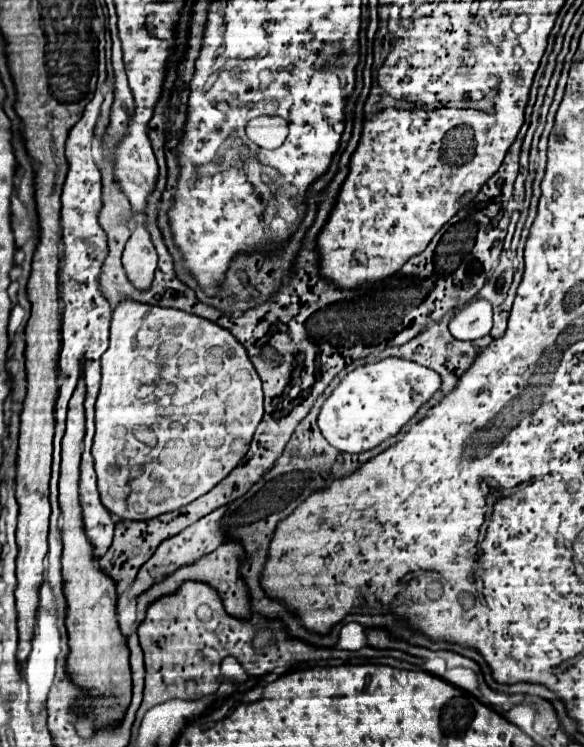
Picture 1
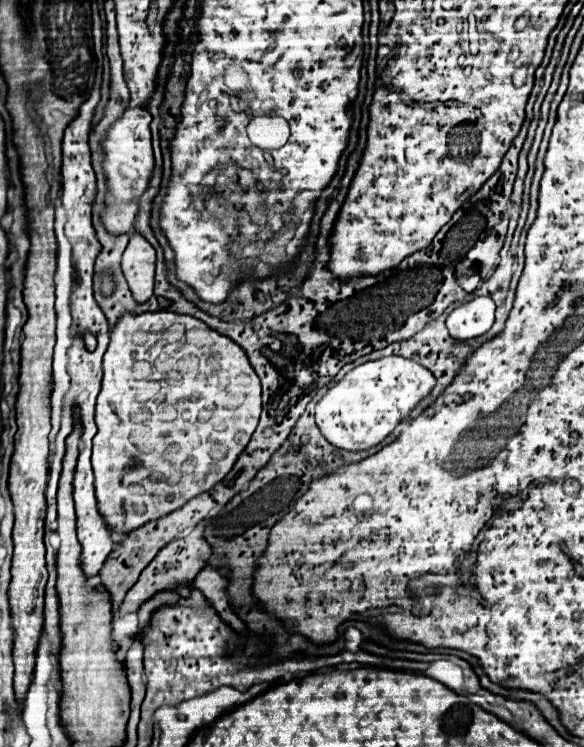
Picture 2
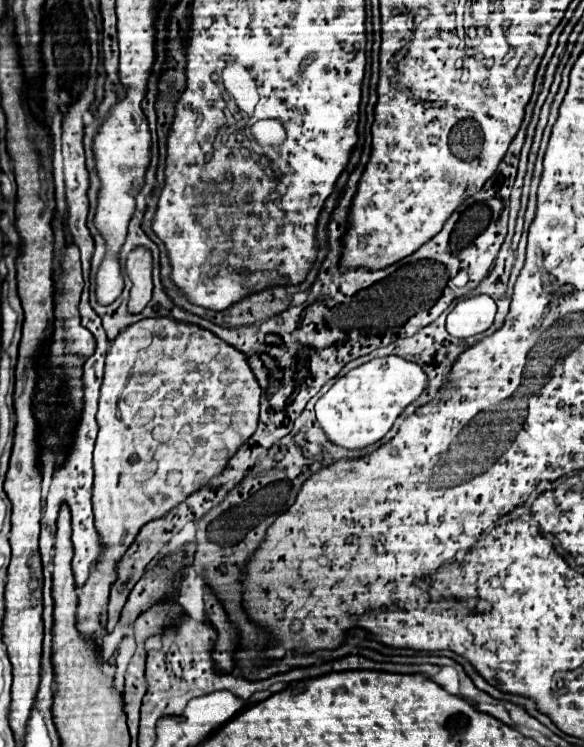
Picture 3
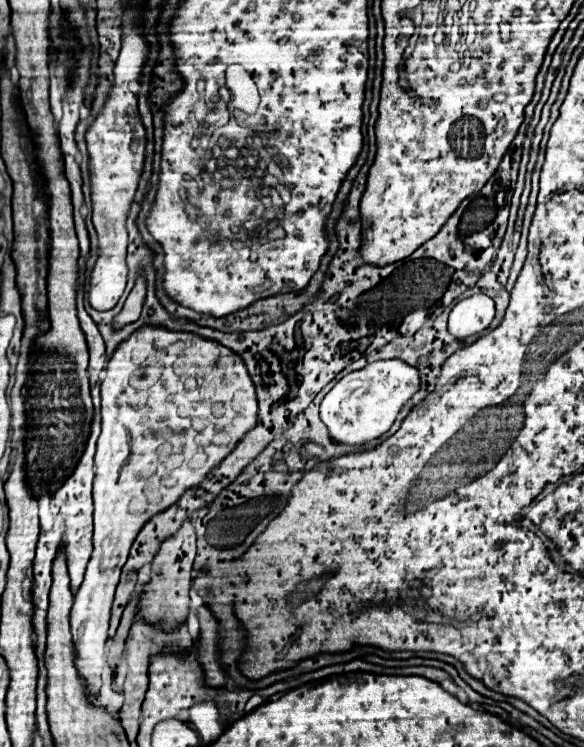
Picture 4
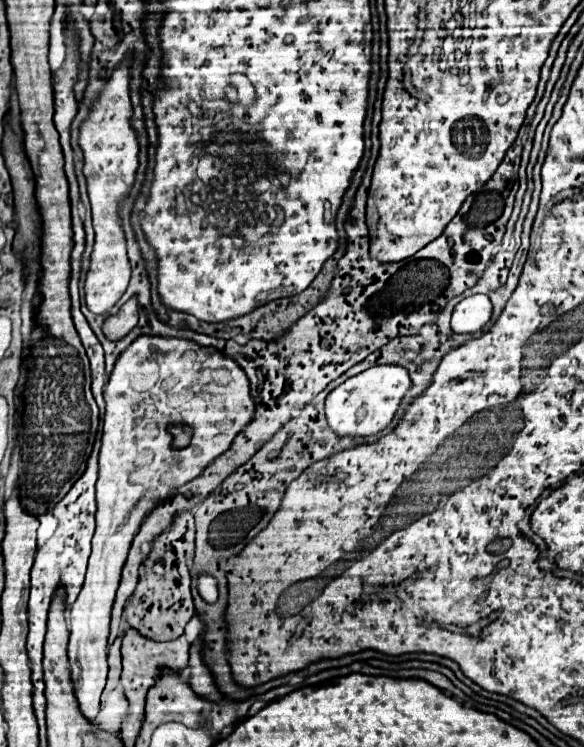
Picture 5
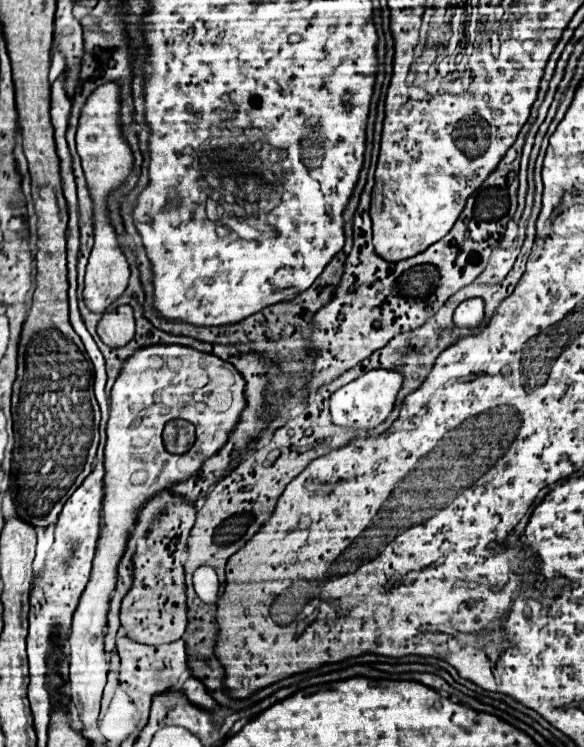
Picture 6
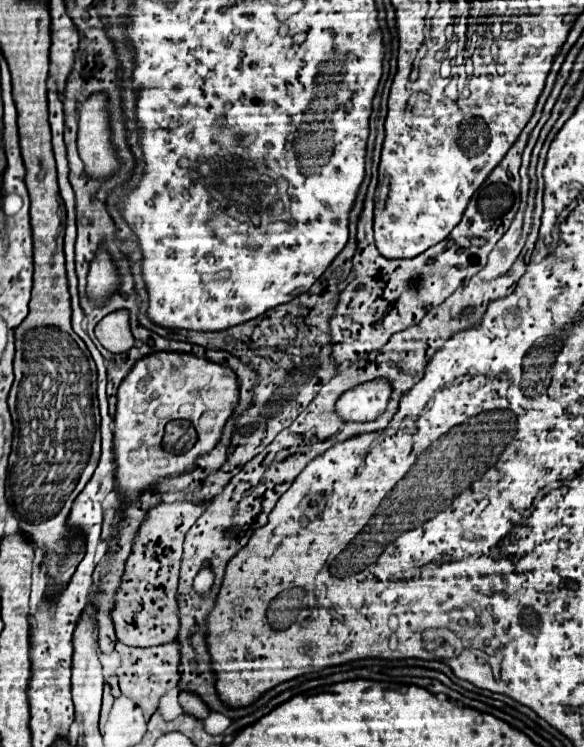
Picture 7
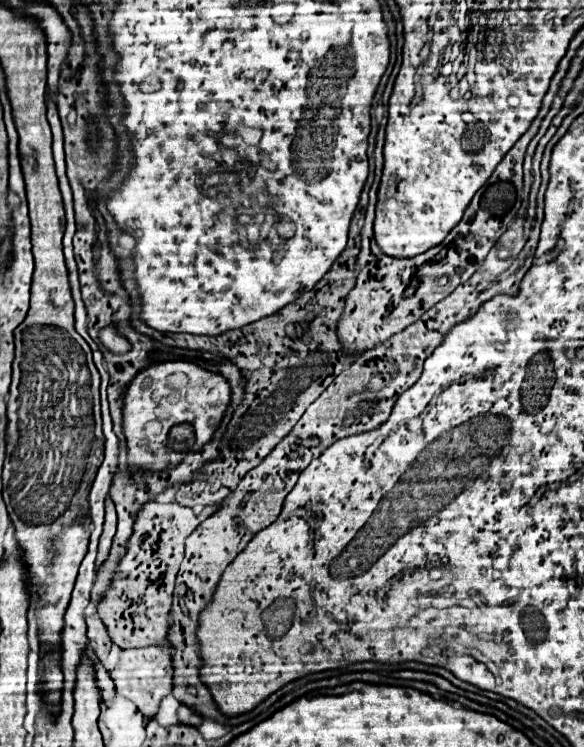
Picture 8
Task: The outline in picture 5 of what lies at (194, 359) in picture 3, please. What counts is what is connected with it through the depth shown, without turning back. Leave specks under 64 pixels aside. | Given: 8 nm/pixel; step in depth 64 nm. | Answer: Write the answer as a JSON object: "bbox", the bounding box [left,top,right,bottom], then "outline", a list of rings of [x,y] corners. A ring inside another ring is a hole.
{"bbox":[68,336,254,722],"outline":[[[140,336],[130,344],[126,352],[120,354],[116,368],[104,390],[106,416],[104,416],[104,434],[100,448],[100,476],[96,484],[96,534],[92,540],[92,556],[88,562],[86,582],[76,602],[68,612],[68,670],[74,684],[74,694],[80,706],[82,716],[92,722],[100,710],[100,694],[106,684],[108,664],[108,626],[110,626],[110,608],[114,604],[116,588],[120,584],[120,572],[128,556],[132,538],[136,536],[144,516],[158,504],[164,502],[176,488],[194,480],[220,452],[230,448],[232,440],[244,428],[254,414],[254,402],[250,396],[250,384],[242,368],[236,366],[232,358],[222,356],[214,348],[200,348],[190,340],[180,338],[162,338],[162,336]],[[184,422],[194,430],[192,442],[188,448],[172,448],[172,436],[168,434],[168,424]]]}

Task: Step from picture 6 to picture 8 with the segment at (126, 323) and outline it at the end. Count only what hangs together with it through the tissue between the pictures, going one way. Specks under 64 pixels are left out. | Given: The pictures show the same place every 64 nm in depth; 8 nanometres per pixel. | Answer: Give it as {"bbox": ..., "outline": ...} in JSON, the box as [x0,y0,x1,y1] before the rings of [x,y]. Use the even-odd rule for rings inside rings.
{"bbox":[100,326,128,354],"outline":[[[108,326],[108,328],[100,330],[100,340],[102,340],[102,344],[104,344],[108,350],[112,350],[114,354],[124,354],[124,352],[128,352],[128,342],[116,332],[114,326]]]}

